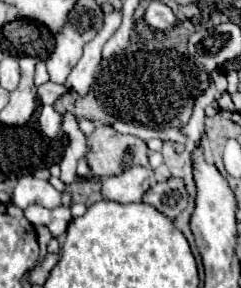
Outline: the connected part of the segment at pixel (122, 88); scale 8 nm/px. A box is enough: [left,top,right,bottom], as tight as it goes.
[55,23,211,131]

